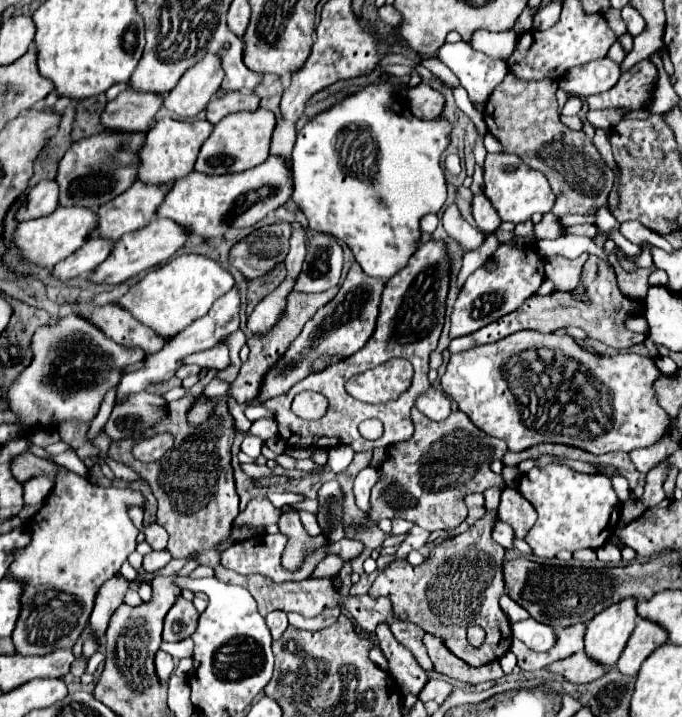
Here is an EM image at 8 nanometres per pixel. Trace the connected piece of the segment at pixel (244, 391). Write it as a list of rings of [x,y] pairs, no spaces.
[[[331,288],[331,290],[321,292],[321,294],[309,294],[309,296],[292,291],[290,296],[287,297],[287,304],[285,310],[283,310],[283,314],[281,314],[281,318],[277,320],[277,326],[273,326],[273,330],[269,330],[269,332],[265,332],[265,334],[251,334],[251,336],[247,338],[247,346],[249,346],[249,350],[251,350],[251,352],[249,352],[249,360],[243,362],[241,372],[239,372],[239,376],[233,380],[231,390],[229,390],[231,396],[233,396],[239,404],[243,404],[243,402],[247,402],[247,400],[253,400],[253,398],[257,396],[259,386],[261,386],[261,378],[267,374],[267,370],[269,370],[269,368],[279,360],[279,356],[287,350],[287,346],[293,342],[293,338],[301,332],[303,324],[305,324],[321,306],[325,306],[329,300],[333,300],[335,294],[337,294],[337,288]]]

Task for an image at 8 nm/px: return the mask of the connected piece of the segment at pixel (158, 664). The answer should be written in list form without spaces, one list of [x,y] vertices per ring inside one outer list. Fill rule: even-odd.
[[[159,650],[159,652],[155,654],[155,670],[157,670],[157,676],[161,678],[161,682],[167,682],[167,680],[169,680],[173,668],[175,668],[173,656],[167,654],[167,652],[163,652],[163,650]]]

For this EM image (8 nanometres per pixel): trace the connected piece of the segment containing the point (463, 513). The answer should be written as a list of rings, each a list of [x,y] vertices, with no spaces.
[[[413,408],[411,418],[415,434],[409,440],[387,448],[391,460],[381,466],[383,478],[371,490],[371,510],[365,518],[373,520],[373,524],[383,518],[401,518],[429,532],[457,528],[467,518],[467,506],[463,502],[465,494],[485,492],[493,486],[493,480],[497,480],[499,488],[505,486],[503,476],[491,472],[489,464],[507,452],[507,444],[483,434],[459,410],[451,412],[449,418],[435,422]]]

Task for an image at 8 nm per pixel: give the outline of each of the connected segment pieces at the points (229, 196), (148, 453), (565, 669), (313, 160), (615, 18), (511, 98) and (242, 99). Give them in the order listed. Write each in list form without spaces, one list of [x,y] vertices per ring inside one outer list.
[[[269,156],[265,164],[255,166],[239,174],[207,176],[201,172],[191,172],[185,178],[173,182],[165,200],[157,208],[157,218],[169,218],[183,226],[189,234],[209,238],[223,238],[231,228],[253,226],[263,220],[271,210],[283,206],[291,196],[289,170],[285,162],[277,156]]]
[[[159,434],[159,436],[153,436],[153,438],[149,438],[149,440],[141,440],[141,442],[133,448],[133,454],[135,454],[135,458],[139,458],[141,462],[155,462],[155,460],[159,460],[171,446],[173,446],[171,434]]]
[[[581,650],[581,652],[573,654],[573,656],[569,656],[569,658],[561,660],[561,662],[553,662],[547,670],[553,672],[553,674],[561,674],[571,684],[589,684],[589,682],[601,678],[609,668],[593,662]]]
[[[371,84],[359,92],[355,92],[353,96],[345,98],[341,104],[333,106],[331,110],[315,116],[313,120],[309,120],[305,124],[305,128],[297,134],[297,142],[295,142],[295,148],[293,148],[293,176],[295,176],[295,190],[293,190],[293,200],[297,202],[297,206],[303,210],[303,214],[307,216],[309,220],[309,228],[321,232],[327,230],[329,234],[341,238],[355,254],[355,260],[361,264],[361,268],[365,270],[365,274],[369,276],[379,276],[379,278],[391,278],[393,274],[397,274],[405,264],[407,260],[413,256],[413,252],[417,250],[417,240],[421,236],[419,232],[419,220],[429,214],[429,212],[439,212],[439,208],[445,204],[445,198],[447,198],[447,184],[445,184],[445,178],[443,178],[443,170],[439,166],[439,156],[441,152],[447,148],[449,144],[449,132],[451,132],[451,124],[443,118],[437,118],[437,120],[417,120],[407,102],[403,100],[401,96],[401,88],[393,88],[389,84]]]
[[[610,8],[605,13],[605,18],[609,27],[617,34],[617,38],[627,32],[626,24],[621,17],[621,11]]]
[[[507,74],[505,82],[489,96],[483,116],[489,134],[501,142],[503,152],[517,154],[529,168],[545,174],[555,194],[555,204],[551,208],[555,216],[593,214],[599,206],[607,204],[607,196],[613,188],[613,170],[601,160],[591,138],[583,132],[569,130],[559,120],[555,92],[557,82],[551,78],[521,82],[513,74]]]
[[[229,92],[207,106],[207,120],[211,124],[217,124],[227,114],[233,112],[253,112],[259,108],[259,98],[251,92]]]

